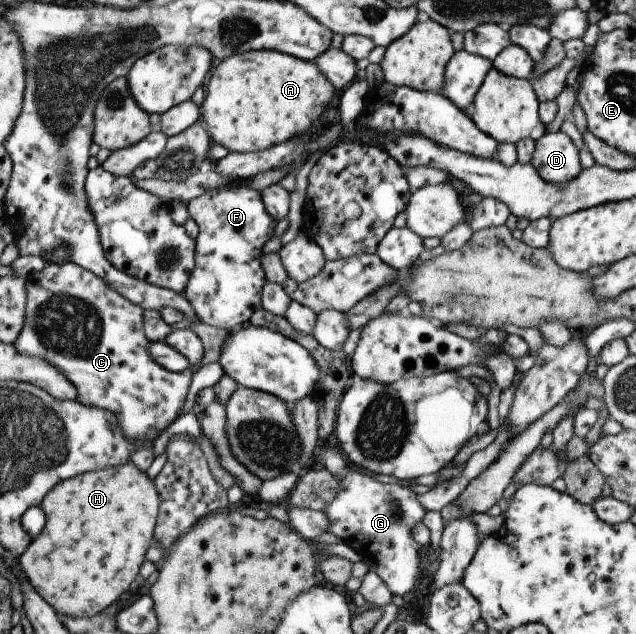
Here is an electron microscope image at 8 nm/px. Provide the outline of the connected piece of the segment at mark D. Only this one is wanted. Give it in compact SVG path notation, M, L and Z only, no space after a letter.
M562 131L544 133L536 141L529 164L551 184L563 184L581 170L576 141Z

